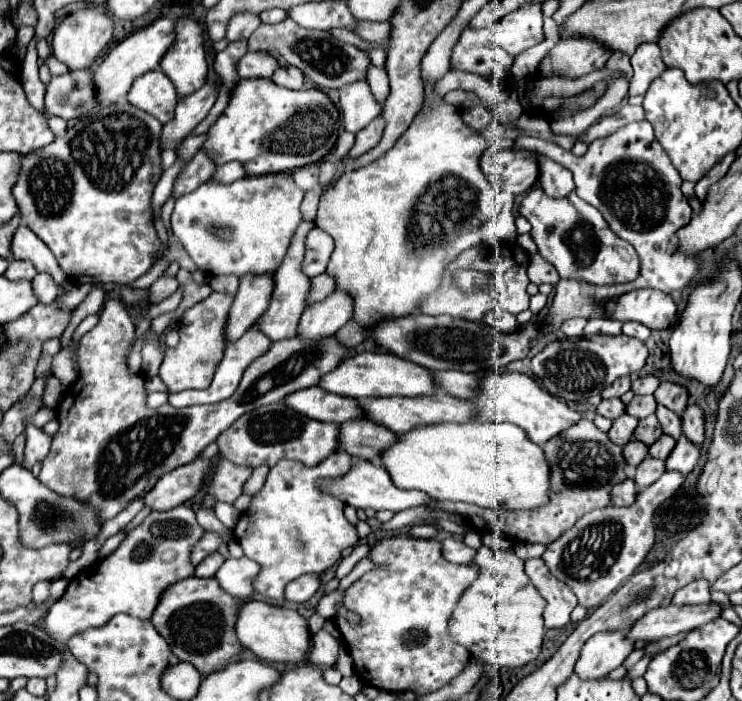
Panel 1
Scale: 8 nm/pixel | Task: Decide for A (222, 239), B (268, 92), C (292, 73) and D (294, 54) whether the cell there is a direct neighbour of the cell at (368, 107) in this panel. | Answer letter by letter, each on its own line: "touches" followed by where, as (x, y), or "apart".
A: apart
B: touches (341, 121)
C: apart
D: touches (352, 82)

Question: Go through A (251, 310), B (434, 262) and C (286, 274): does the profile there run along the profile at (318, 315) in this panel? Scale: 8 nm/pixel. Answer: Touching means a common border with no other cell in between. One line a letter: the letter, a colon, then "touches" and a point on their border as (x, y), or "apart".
A: apart
B: touches (352, 299)
C: touches (300, 317)

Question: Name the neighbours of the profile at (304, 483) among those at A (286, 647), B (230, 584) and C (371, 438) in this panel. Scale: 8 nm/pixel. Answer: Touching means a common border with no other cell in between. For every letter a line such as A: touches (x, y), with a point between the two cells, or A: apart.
A: touches (267, 599)
B: touches (257, 573)
C: touches (347, 452)

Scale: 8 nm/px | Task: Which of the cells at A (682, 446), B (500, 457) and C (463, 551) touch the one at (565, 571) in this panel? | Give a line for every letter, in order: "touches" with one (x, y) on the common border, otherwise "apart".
A: touches (676, 471)
B: apart
C: apart

